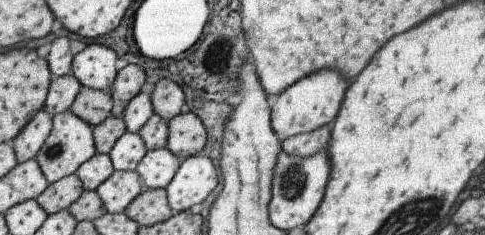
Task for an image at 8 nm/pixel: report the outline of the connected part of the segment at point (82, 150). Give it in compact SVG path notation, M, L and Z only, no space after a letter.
M65 110L53 114L52 127L48 137L34 156L45 180L52 183L61 177L73 174L82 162L96 153L92 139L92 127L77 118L71 111Z

